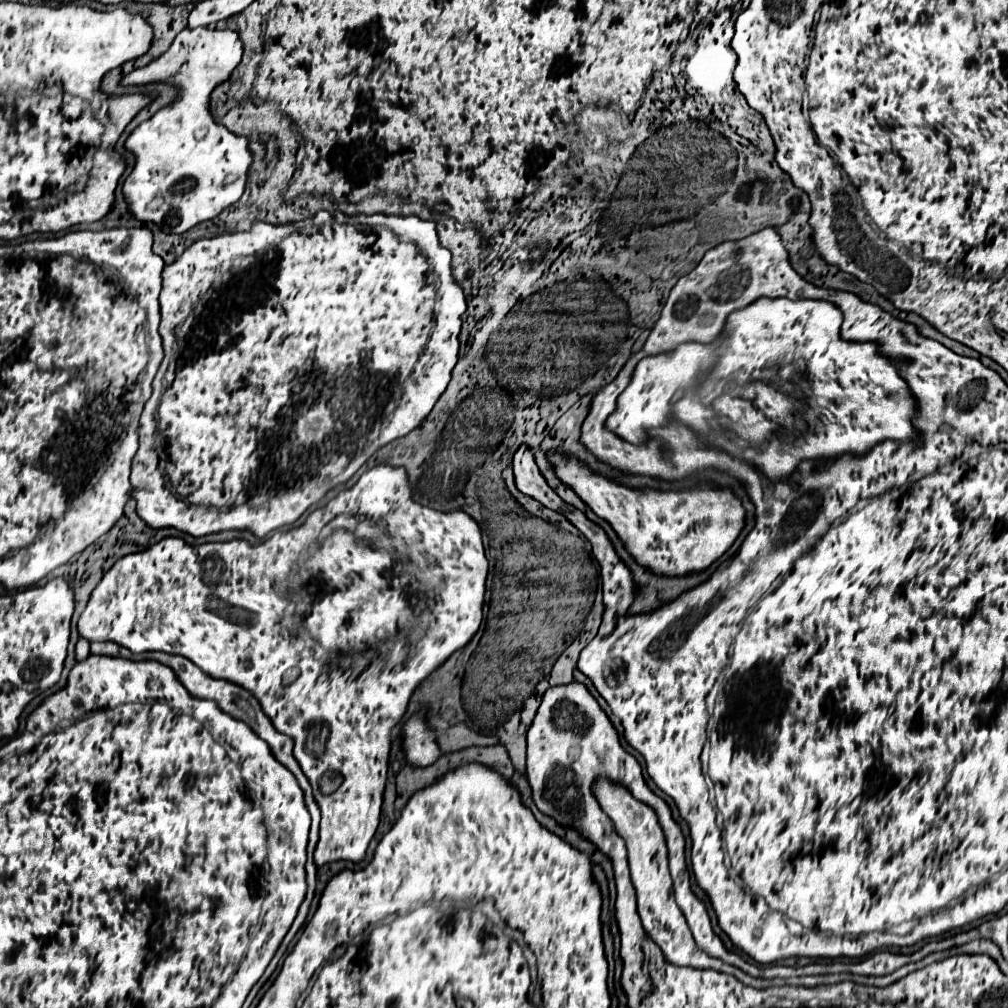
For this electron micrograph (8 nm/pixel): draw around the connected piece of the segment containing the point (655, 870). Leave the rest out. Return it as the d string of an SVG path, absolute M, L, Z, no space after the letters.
M607 777L595 779L591 789L593 789L593 795L599 801L601 809L615 823L615 829L617 831L627 831L629 867L631 867L631 881L633 881L633 885L637 889L639 915L641 915L641 921L643 921L643 927L645 927L647 935L661 947L667 961L673 963L673 965L683 965L683 967L723 971L723 973L729 973L729 975L737 977L741 983L755 987L755 981L757 981L755 977L743 973L741 969L735 969L735 967L723 963L721 959L713 959L713 957L709 957L707 953L703 953L701 949L695 947L695 939L693 939L693 935L689 931L689 925L687 925L681 909L677 907L677 901L675 901L675 895L673 895L673 879L671 879L671 873L669 873L667 843L665 843L663 829L659 825L657 813L649 805L637 801L625 785L619 785L619 783L615 785Z

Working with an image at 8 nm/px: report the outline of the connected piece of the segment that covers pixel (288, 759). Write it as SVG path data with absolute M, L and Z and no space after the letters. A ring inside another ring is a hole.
M143 653L143 655L137 655L137 659L155 659L155 661L159 661L159 663L171 667L171 669L175 671L177 679L185 685L185 689L187 689L191 695L195 695L195 697L199 697L199 699L213 699L213 701L219 705L219 709L223 709L225 713L229 713L229 715L235 717L235 719L245 721L261 739L265 739L265 741L269 743L271 751L275 753L275 757L297 777L301 789L305 791L305 803L307 803L307 809L309 809L309 813L311 813L311 817L313 817L311 837L317 837L317 831L319 831L319 807L317 807L317 803L315 803L315 799L313 799L313 795L311 795L309 779L303 775L299 763L297 763L295 757L293 757L293 739L287 737L287 735L283 735L283 733L279 733L279 731L273 727L273 723L271 723L269 717L261 711L261 705L259 705L257 697L255 697L251 691L247 691L247 689L243 689L241 685L235 685L235 683L231 683L231 681L215 679L215 677L211 677L211 675L207 675L207 673L201 673L201 669L199 669L197 665L193 665L191 661L187 661L187 659L181 657L181 655L169 655L169 653Z

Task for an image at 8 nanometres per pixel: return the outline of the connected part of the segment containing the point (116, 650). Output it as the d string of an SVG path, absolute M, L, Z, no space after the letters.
M91 643L91 653L95 655L111 655L119 657L123 653L123 647L117 643Z

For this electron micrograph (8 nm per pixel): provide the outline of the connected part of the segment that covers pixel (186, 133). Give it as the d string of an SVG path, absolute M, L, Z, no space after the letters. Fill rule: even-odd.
M207 27L183 29L171 43L169 51L153 59L147 67L133 69L129 75L121 79L123 87L137 87L163 81L177 89L177 99L165 105L161 111L157 111L149 121L141 123L125 143L125 149L135 155L135 167L123 183L123 197L129 207L129 213L139 221L153 221L165 233L185 233L197 223L217 217L223 209L231 207L241 199L247 181L247 169L251 165L247 139L231 133L223 125L217 125L207 109L209 93L233 73L233 69L241 61L241 53L243 53L241 39L231 29L227 31L217 29L213 31Z

